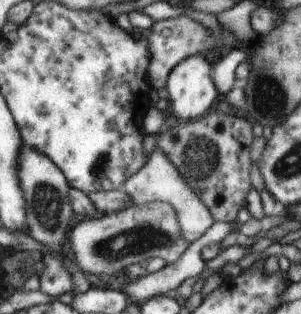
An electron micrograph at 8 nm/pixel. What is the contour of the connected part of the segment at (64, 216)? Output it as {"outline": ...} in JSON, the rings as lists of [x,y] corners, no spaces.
{"outline":[[[27,144],[19,148],[19,158],[17,158],[17,180],[19,188],[25,200],[25,226],[29,230],[29,237],[41,246],[45,246],[45,252],[42,254],[43,270],[39,276],[39,291],[43,294],[58,298],[66,292],[71,293],[73,282],[71,274],[63,264],[64,255],[68,257],[65,244],[67,233],[67,224],[73,218],[73,210],[67,200],[67,192],[70,187],[59,168],[49,161],[47,156],[41,152],[35,152]]]}

